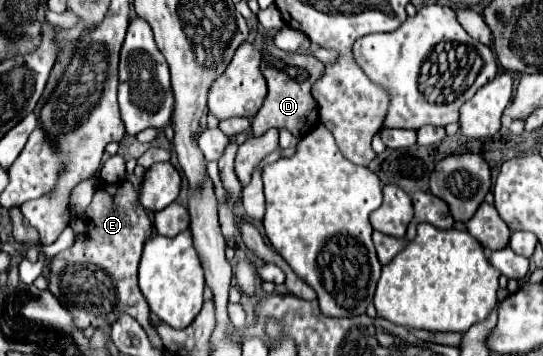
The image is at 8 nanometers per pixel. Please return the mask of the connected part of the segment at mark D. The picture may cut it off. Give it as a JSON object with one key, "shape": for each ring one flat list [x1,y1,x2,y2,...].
{"shape":[[271,37,265,39,261,53,263,53,261,73,267,81,269,93,267,93,263,107,257,111,257,115,251,121,253,137,263,135,271,127,275,127,275,129,285,127,297,139,301,139,301,137,305,137,305,133,309,133,319,123,319,109,317,109,317,101,311,95,311,89,313,89,315,81,319,81,319,77,323,77,325,65,311,53,307,53,307,55,305,53,287,53,287,51,275,47]]}

